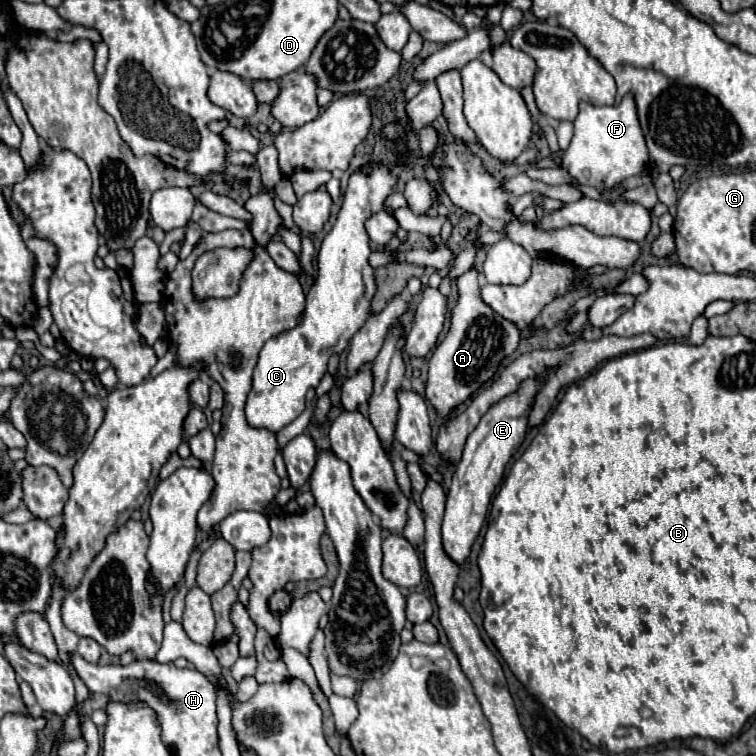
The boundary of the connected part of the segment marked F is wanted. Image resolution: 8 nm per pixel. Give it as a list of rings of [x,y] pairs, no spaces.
[[[632,93],[624,95],[620,105],[580,105],[580,113],[574,119],[574,137],[562,159],[562,167],[566,167],[574,179],[578,179],[582,185],[602,189],[642,173],[646,165],[648,149],[638,123],[636,101]]]

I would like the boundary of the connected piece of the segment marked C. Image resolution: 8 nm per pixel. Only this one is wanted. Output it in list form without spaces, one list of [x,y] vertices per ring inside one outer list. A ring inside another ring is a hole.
[[[370,165],[350,177],[344,205],[332,231],[322,241],[318,251],[318,277],[306,295],[304,319],[298,327],[278,333],[264,343],[254,383],[246,401],[246,421],[254,429],[278,433],[304,411],[304,397],[310,387],[316,387],[326,373],[332,353],[342,353],[352,335],[368,319],[370,299],[376,293],[374,269],[368,265],[370,243],[364,231],[364,221],[376,211],[384,211],[384,199],[392,193],[396,177],[380,165]]]

